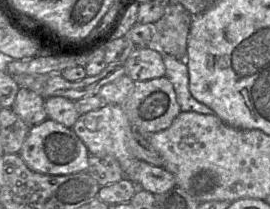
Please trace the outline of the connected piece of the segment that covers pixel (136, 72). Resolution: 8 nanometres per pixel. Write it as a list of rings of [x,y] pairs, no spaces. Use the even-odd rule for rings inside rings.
[[[137,47],[123,61],[125,75],[133,81],[146,81],[165,75],[162,52],[148,47]]]

